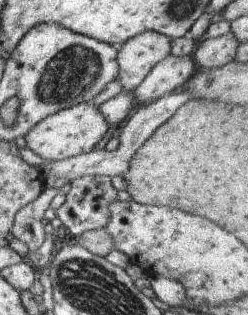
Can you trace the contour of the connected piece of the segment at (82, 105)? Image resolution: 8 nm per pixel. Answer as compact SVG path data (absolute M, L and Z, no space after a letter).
M81 101L75 106L70 106L43 119L31 129L30 133L27 133L25 141L27 147L43 157L43 160L55 162L67 160L92 150L95 151L96 145L103 139L108 129L109 123L98 107L93 102Z

